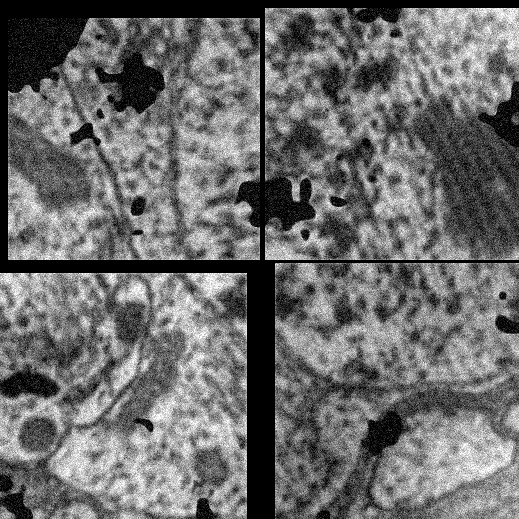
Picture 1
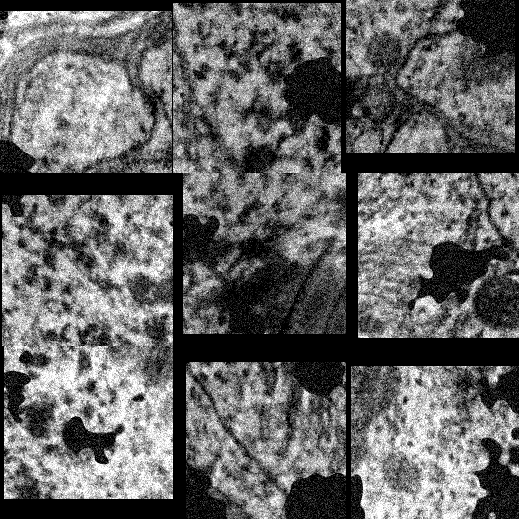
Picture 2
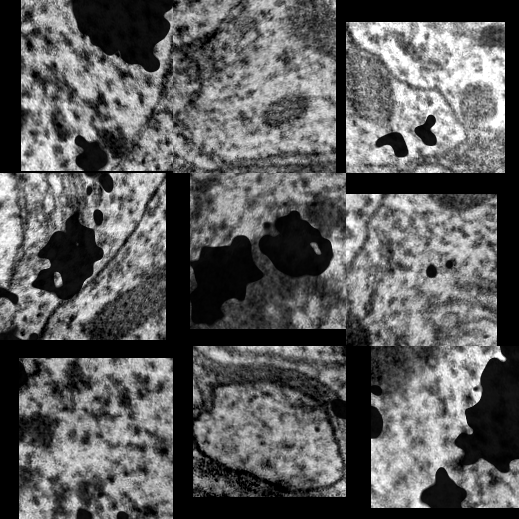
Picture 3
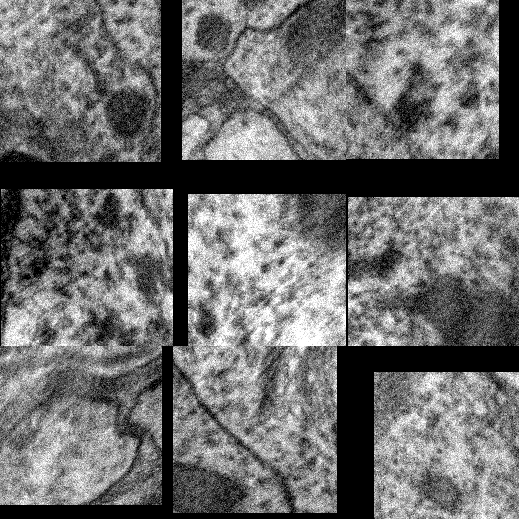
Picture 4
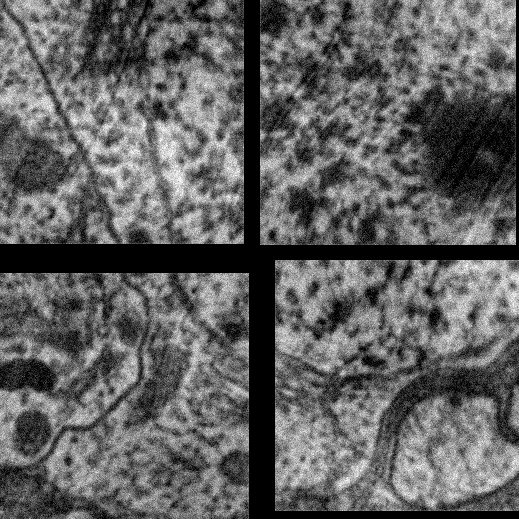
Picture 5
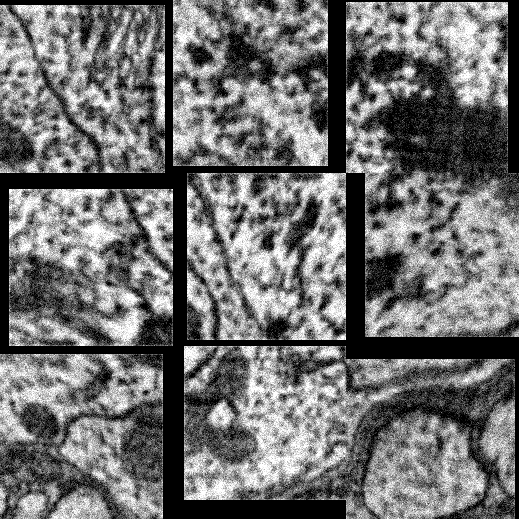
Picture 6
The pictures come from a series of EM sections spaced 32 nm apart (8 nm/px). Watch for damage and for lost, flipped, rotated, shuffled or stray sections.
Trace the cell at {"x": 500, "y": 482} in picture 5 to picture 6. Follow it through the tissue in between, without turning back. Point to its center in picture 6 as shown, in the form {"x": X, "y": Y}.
{"x": 422, "y": 466}

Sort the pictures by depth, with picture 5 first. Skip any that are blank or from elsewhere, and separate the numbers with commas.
5, 1, 4, 3, 2, 6

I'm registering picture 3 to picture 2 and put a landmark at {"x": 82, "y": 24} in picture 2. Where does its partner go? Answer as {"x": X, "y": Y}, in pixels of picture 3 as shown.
{"x": 248, "y": 353}

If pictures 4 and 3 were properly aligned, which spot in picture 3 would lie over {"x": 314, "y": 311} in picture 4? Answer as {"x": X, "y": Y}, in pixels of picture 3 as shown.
{"x": 421, "y": 467}

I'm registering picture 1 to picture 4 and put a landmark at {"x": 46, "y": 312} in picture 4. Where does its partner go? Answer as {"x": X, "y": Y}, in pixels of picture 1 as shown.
{"x": 221, "y": 153}

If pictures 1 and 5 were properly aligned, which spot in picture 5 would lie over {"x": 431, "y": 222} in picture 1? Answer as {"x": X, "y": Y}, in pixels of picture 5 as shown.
{"x": 410, "y": 179}

